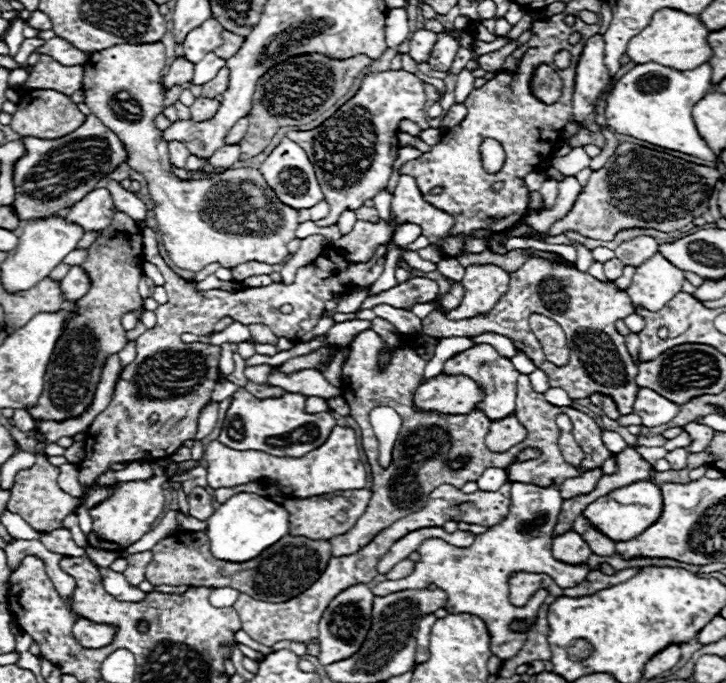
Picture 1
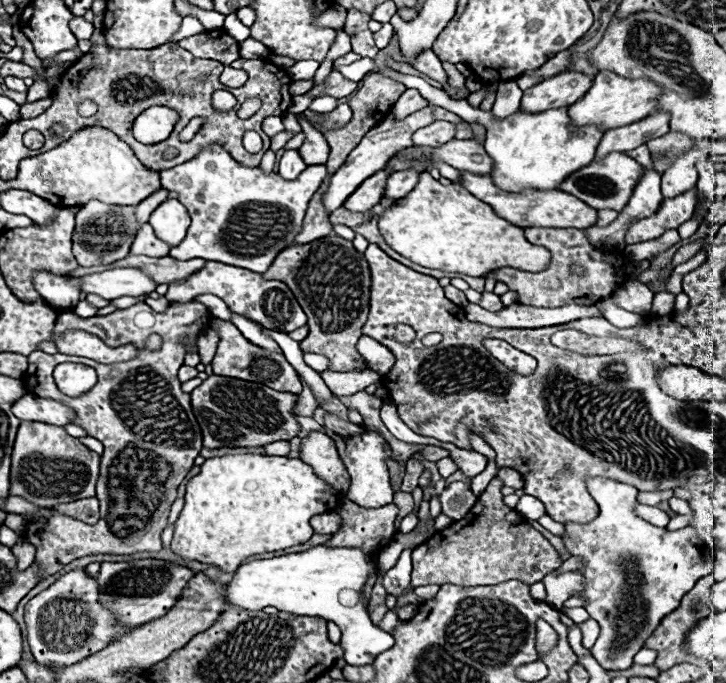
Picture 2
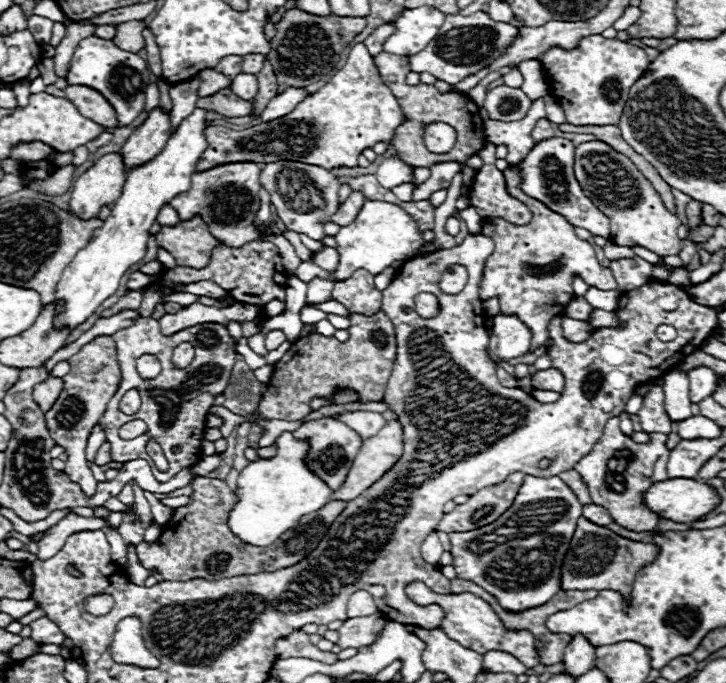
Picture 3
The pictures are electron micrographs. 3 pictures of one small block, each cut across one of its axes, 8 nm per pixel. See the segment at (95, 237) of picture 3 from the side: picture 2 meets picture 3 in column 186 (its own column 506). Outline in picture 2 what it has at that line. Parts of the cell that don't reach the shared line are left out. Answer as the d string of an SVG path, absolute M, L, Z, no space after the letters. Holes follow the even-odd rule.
M394 72L390 78L402 82L406 88L416 88L430 104L442 106L454 114L458 114L466 122L478 122L484 124L487 137L484 149L490 158L494 160L492 178L494 184L508 192L522 192L524 188L536 188L536 190L556 190L558 184L572 172L584 168L594 160L596 146L604 132L600 126L572 126L572 120L568 116L568 106L552 108L546 112L530 114L530 112L514 112L512 116L498 120L492 112L484 112L478 108L472 108L466 100L452 100L446 92L432 88L422 78L406 76Z

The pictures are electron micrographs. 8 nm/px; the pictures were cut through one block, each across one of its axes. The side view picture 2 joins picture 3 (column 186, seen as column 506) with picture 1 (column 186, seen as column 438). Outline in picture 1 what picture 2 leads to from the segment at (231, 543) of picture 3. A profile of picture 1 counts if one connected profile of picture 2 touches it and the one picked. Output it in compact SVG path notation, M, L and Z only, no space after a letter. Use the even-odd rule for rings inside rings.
M178 530L160 540L152 548L152 554L152 562L146 568L146 580L152 586L230 586L264 602L286 602L288 598L302 594L316 582L316 578L320 578L332 558L328 540L310 540L304 536L286 534L280 542L276 542L276 546L270 546L264 554L252 558L252 562L220 562L210 554L206 532L192 530Z

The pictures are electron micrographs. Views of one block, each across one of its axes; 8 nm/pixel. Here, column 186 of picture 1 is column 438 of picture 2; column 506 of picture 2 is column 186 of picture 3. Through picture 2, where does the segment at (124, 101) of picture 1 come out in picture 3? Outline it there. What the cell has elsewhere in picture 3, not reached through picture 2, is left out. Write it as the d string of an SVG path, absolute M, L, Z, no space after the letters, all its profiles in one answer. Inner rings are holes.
M200 216L190 222L180 222L174 228L164 226L156 234L156 244L168 250L176 264L188 268L204 268L210 262L212 250L220 244L202 222Z

